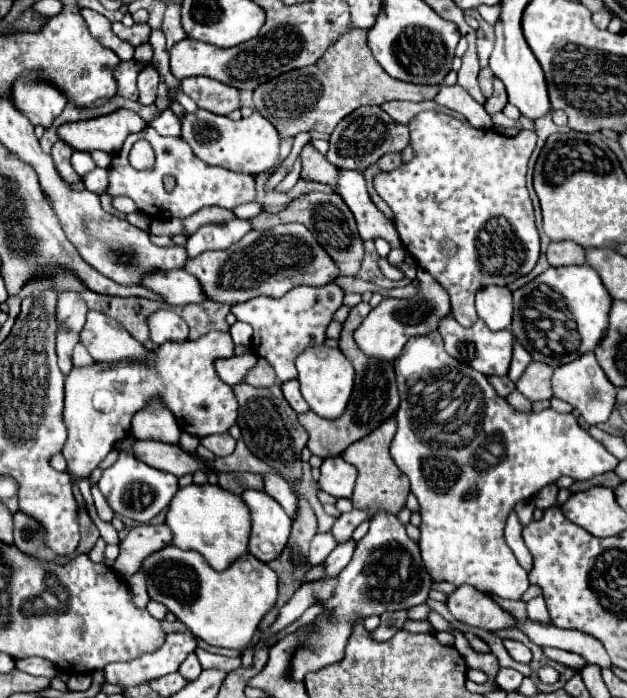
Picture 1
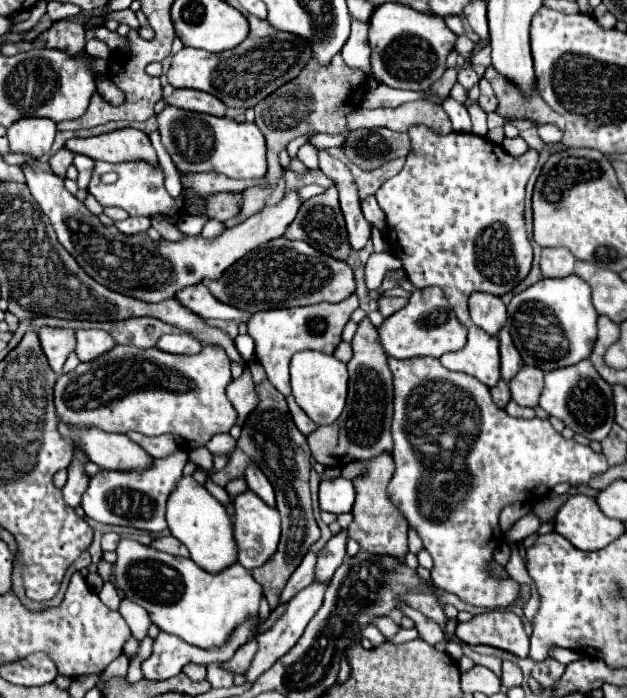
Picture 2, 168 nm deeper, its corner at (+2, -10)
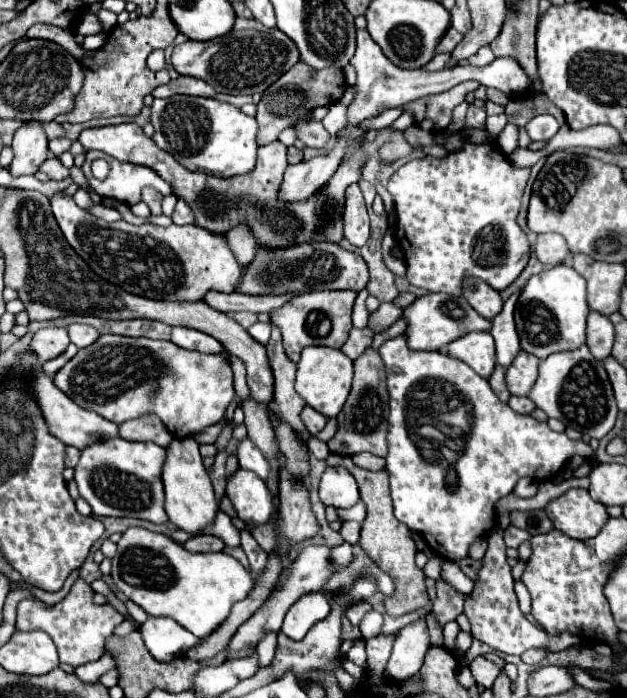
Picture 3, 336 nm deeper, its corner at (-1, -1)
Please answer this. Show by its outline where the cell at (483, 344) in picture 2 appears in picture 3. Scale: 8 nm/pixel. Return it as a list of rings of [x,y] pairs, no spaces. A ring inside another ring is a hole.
[[[470,332],[448,344],[450,356],[466,362],[476,374],[488,378],[494,372],[494,338],[490,332]]]

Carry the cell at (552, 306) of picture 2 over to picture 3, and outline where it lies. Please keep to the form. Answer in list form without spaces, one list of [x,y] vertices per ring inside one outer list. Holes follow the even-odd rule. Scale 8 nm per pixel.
[[[566,264],[544,270],[528,280],[514,312],[522,350],[546,358],[558,350],[574,350],[586,342],[586,280]]]

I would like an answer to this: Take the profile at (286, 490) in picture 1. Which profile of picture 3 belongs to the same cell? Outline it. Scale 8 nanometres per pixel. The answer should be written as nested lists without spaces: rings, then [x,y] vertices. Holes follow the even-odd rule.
[[[250,438],[240,440],[240,446],[238,446],[236,456],[238,456],[238,460],[240,460],[240,468],[246,468],[246,470],[256,472],[262,480],[268,478],[270,464],[262,458],[262,452],[254,446],[254,442],[252,442]]]

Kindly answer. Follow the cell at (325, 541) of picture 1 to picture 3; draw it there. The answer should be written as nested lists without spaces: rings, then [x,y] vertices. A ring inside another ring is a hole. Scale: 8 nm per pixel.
[[[150,616],[140,626],[140,632],[146,648],[158,662],[170,662],[172,658],[182,656],[188,648],[200,642],[198,638],[194,638],[194,634],[178,626],[178,622],[174,622],[172,618]]]

